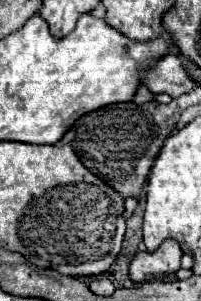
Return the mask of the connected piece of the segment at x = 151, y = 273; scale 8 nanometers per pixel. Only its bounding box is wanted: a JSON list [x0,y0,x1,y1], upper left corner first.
[129,239,181,283]

